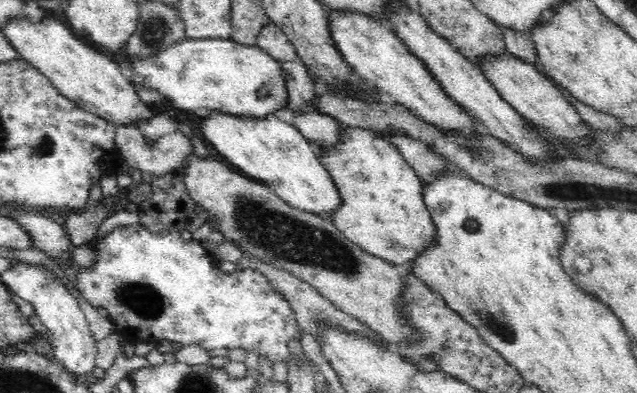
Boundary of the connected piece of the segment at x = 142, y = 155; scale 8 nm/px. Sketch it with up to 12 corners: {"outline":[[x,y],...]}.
{"outline":[[118,125],[115,145],[147,179],[185,165],[194,153],[180,130],[151,145],[136,126]]}

